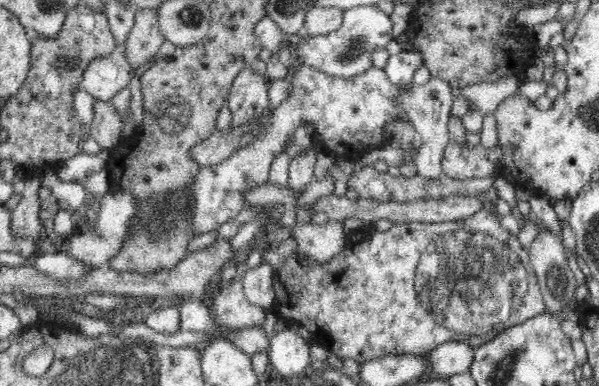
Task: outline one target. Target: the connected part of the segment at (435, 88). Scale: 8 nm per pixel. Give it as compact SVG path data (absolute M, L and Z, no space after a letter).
M431 77L424 85L419 85L404 97L404 103L414 128L418 134L419 147L415 157L417 175L426 179L438 179L443 173L440 158L443 154L443 146L448 145L448 121L451 113L453 95L452 87L444 79Z

